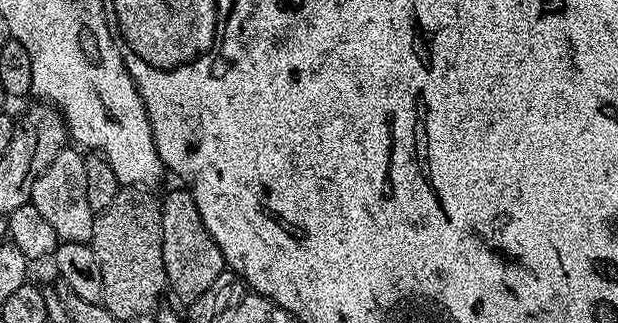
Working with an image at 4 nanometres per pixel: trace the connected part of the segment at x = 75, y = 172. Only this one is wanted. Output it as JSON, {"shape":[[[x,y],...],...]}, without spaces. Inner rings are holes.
{"shape":[[[68,146],[49,162],[49,166],[33,182],[29,201],[57,230],[60,241],[88,243],[93,238],[93,222],[96,212],[89,206],[85,194],[85,156],[78,147]]]}

